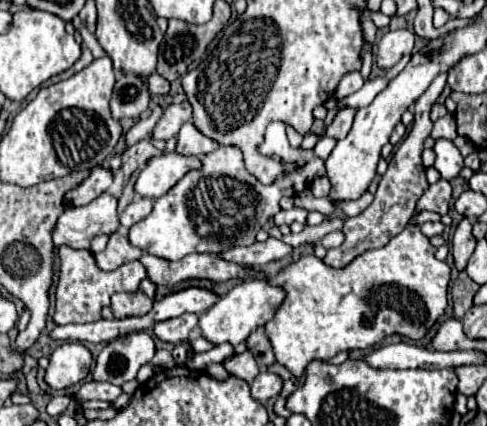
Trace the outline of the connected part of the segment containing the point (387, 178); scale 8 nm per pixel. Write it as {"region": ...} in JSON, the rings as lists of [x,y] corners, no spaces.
{"region":[[[440,73],[432,85],[426,89],[424,95],[420,95],[416,101],[414,101],[414,125],[410,129],[410,133],[402,139],[400,147],[396,149],[392,161],[388,163],[388,171],[382,175],[382,181],[376,189],[376,195],[374,195],[374,201],[372,205],[360,213],[358,217],[352,217],[352,219],[346,219],[344,223],[344,243],[336,249],[328,249],[326,257],[322,259],[326,265],[334,267],[334,269],[342,269],[346,265],[350,265],[358,253],[364,253],[368,249],[376,249],[376,247],[384,247],[392,237],[396,237],[404,227],[406,223],[410,221],[410,217],[414,215],[414,207],[420,199],[420,195],[428,189],[428,181],[426,181],[426,169],[422,167],[422,151],[424,151],[424,139],[430,135],[430,129],[432,129],[432,121],[430,121],[430,107],[436,103],[436,99],[440,97],[442,89],[446,85],[446,73]]]}

